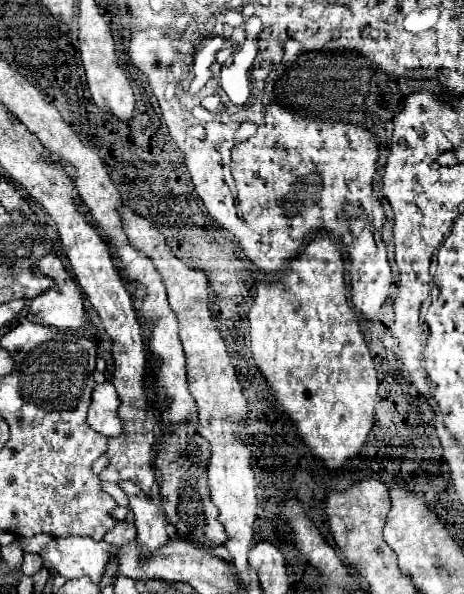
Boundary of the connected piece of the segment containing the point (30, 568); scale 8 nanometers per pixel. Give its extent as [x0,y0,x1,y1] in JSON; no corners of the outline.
[21,553,42,576]

